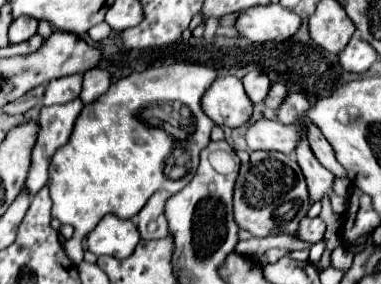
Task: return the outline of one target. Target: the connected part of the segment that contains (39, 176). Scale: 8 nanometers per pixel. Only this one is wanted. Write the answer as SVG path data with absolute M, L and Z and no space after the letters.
M79 97L63 105L41 107L39 121L37 121L39 133L37 133L37 141L31 155L31 171L25 183L31 195L35 195L41 187L45 187L49 159L63 143L67 143L73 123L77 115L81 113L81 109L83 109L83 103Z

